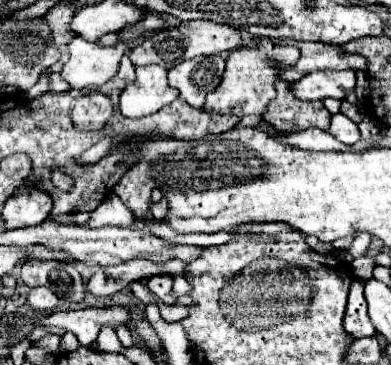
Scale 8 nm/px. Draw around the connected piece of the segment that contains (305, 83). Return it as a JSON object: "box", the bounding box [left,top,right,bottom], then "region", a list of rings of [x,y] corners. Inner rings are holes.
{"box":[290,69,356,101],"region":[[[326,69],[326,71],[312,71],[298,81],[292,81],[290,89],[298,99],[310,99],[310,101],[320,101],[324,97],[344,99],[346,93],[354,89],[354,83],[356,83],[354,71]]]}

